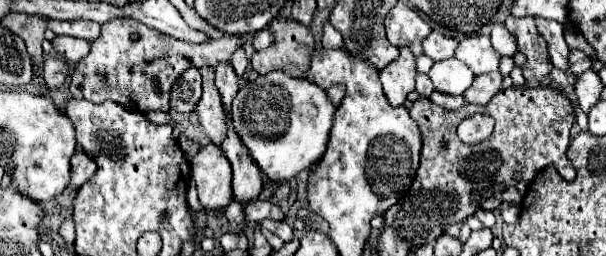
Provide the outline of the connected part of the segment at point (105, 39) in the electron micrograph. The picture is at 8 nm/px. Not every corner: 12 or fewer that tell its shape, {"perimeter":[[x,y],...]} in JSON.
{"perimeter":[[112,19],[70,75],[74,99],[170,111],[190,67],[230,61],[234,35],[186,43]]}

